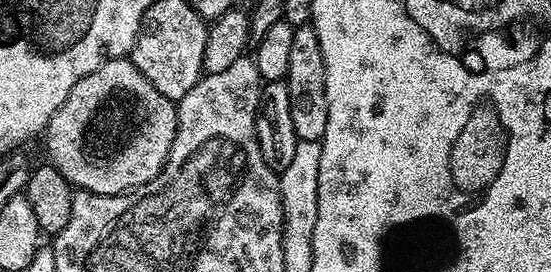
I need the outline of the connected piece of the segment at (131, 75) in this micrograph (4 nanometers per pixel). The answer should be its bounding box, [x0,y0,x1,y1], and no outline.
[43,58,177,195]

